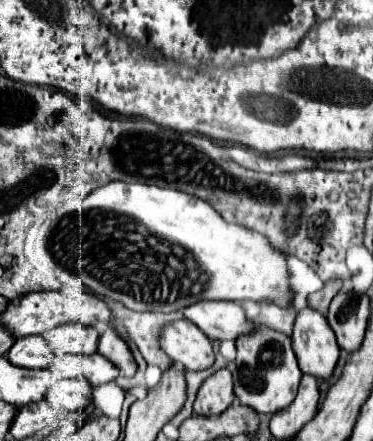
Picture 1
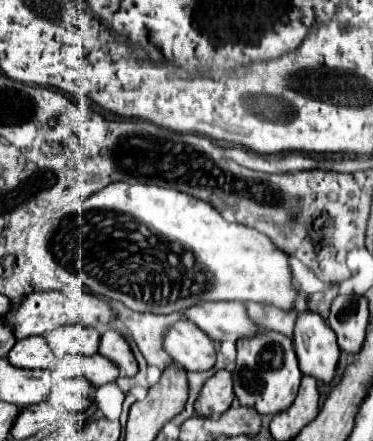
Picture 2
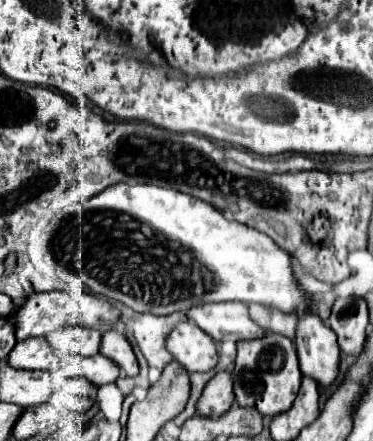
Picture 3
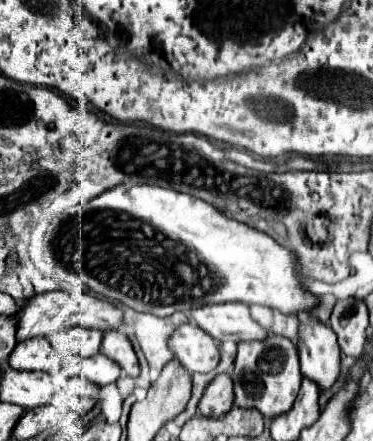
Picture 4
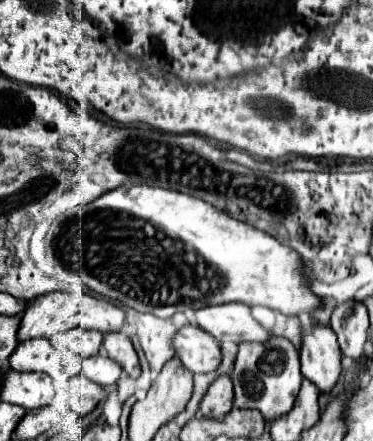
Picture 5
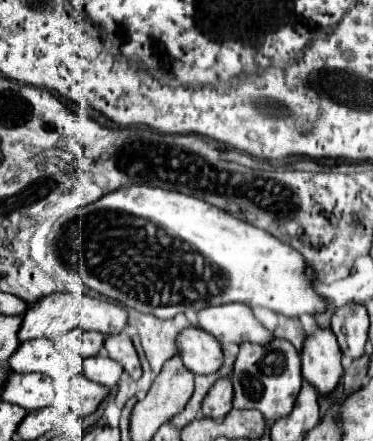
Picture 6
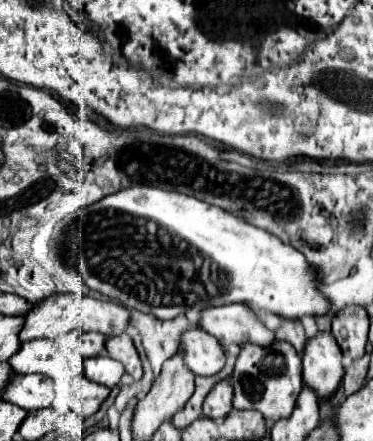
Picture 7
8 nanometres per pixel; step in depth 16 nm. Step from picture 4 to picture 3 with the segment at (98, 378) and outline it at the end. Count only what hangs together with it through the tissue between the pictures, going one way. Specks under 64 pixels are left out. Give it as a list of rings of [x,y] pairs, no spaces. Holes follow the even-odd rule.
[[[96,354],[92,358],[78,358],[76,374],[86,376],[96,386],[104,386],[118,380],[120,366],[108,360],[104,354]]]

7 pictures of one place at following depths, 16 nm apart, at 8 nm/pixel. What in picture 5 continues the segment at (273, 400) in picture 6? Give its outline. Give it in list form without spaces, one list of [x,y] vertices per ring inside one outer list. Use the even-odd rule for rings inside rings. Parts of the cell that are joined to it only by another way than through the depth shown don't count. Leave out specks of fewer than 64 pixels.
[[[272,336],[268,344],[240,344],[240,352],[230,374],[234,384],[234,406],[236,408],[256,408],[266,420],[276,420],[286,416],[300,392],[300,356],[294,344],[286,338]]]

